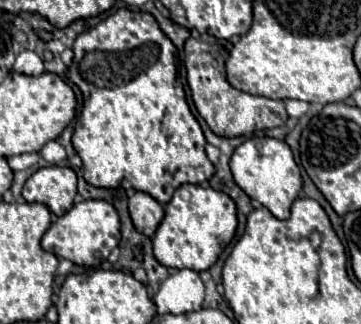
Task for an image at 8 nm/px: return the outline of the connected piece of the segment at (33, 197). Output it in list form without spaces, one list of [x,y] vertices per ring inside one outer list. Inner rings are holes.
[[[41,167],[33,173],[25,187],[23,197],[27,203],[43,203],[53,215],[63,215],[71,209],[77,195],[77,175],[69,167]]]

